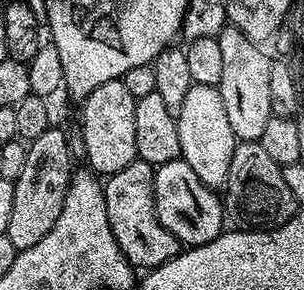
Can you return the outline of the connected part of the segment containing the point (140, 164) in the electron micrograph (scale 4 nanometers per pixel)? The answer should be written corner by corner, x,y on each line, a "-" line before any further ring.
135,159
131,166
119,170
119,174
104,181
107,222
111,222
111,234
119,242
130,264
137,270
158,268
163,262
175,258
183,248
175,234
171,234
161,225
153,210
154,171
154,165

